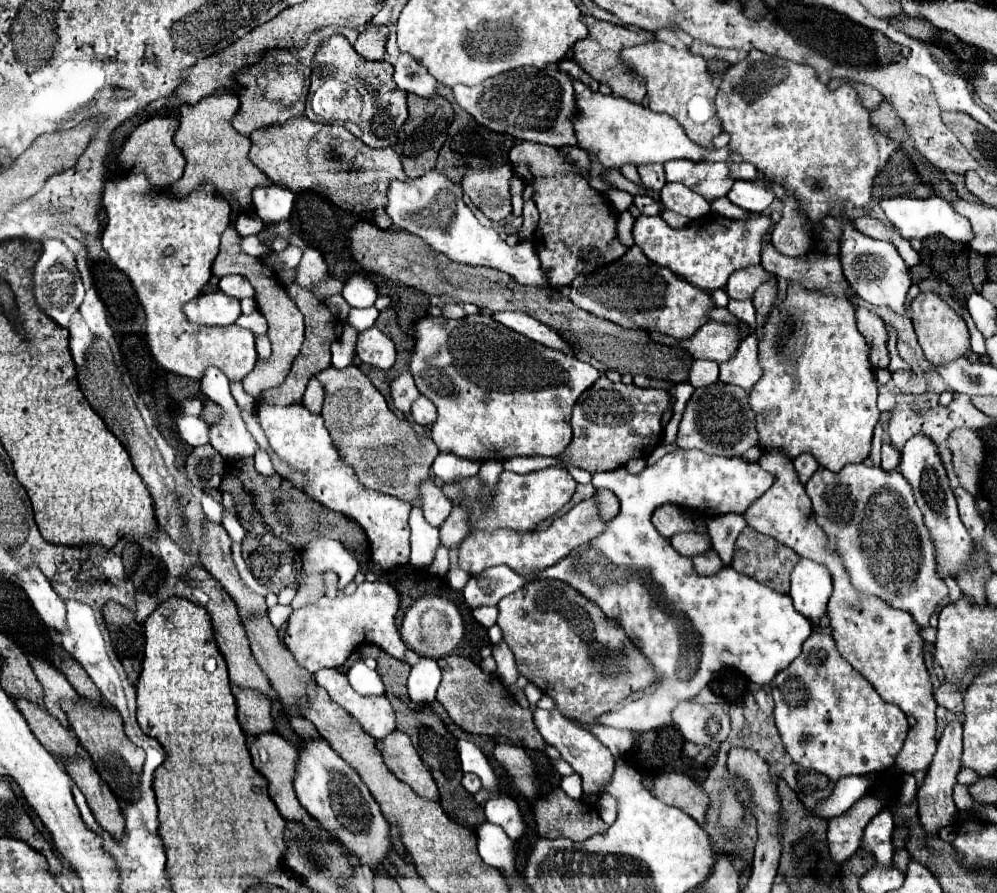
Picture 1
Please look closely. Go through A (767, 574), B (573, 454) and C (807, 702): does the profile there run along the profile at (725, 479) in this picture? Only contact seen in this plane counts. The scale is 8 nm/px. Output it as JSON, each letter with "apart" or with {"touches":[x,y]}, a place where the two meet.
{"A":{"touches":[764,583]},"B":{"touches":[608,470]},"C":{"touches":[794,659]}}

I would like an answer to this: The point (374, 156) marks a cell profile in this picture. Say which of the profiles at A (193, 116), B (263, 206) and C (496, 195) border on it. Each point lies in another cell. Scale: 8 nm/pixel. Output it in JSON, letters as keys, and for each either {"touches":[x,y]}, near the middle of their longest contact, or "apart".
{"A":{"touches":[254,163]},"B":{"touches":[283,185]},"C":"apart"}

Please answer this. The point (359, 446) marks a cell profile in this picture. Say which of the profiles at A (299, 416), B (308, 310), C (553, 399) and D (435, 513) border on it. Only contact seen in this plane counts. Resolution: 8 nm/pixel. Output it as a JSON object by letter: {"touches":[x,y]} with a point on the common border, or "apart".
{"A":{"touches":[353,470]},"B":{"touches":[322,370]},"C":{"touches":[434,442]},"D":{"touches":[420,483]}}

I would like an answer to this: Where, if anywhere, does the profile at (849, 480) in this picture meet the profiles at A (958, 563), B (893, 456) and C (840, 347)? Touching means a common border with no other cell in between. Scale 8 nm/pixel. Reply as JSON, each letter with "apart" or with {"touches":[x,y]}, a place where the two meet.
{"A":{"touches":[922,516]},"B":{"touches":[888,471]},"C":{"touches":[841,468]}}

